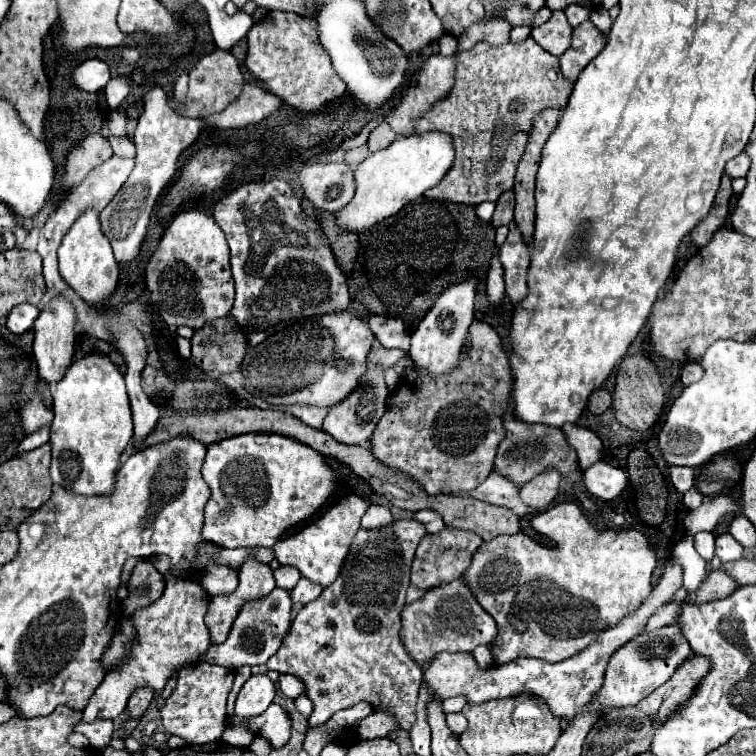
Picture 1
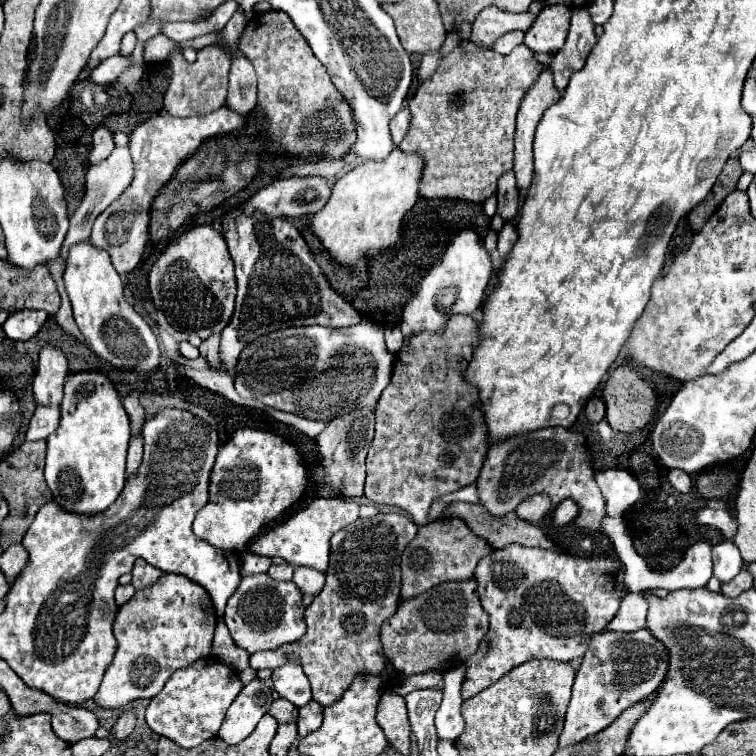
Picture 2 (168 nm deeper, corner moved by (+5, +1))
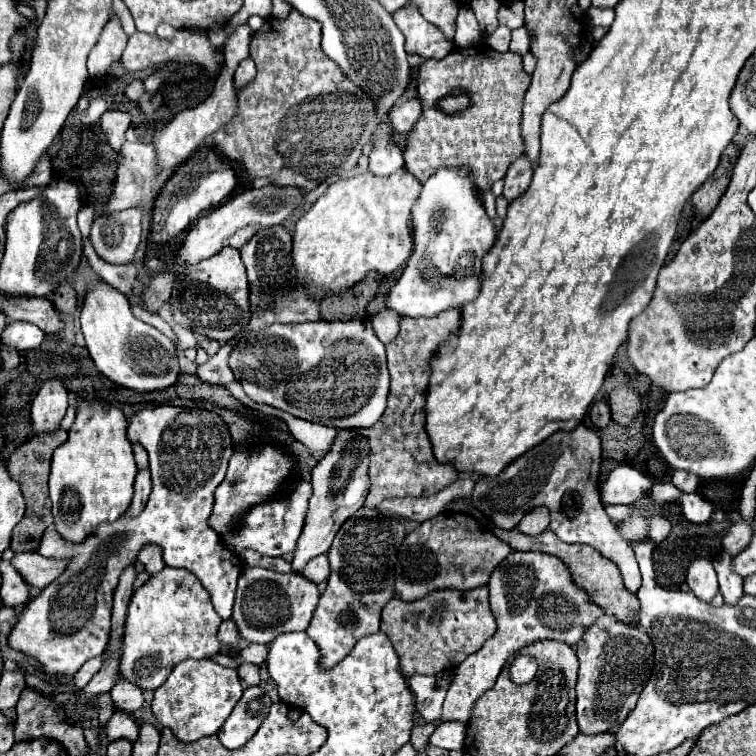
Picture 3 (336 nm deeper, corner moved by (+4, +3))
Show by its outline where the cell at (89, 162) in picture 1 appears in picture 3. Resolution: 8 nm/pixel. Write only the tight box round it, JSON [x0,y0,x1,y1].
[101,110,131,150]

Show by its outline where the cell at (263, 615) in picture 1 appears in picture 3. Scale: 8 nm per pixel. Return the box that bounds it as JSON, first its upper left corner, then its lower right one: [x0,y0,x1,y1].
[233,568,321,644]

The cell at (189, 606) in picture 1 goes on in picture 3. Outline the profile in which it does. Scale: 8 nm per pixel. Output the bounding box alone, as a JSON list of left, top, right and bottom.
[119,568,223,690]

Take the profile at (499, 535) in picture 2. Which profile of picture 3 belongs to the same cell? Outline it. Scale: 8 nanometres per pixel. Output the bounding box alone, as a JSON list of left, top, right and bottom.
[493,528,639,624]

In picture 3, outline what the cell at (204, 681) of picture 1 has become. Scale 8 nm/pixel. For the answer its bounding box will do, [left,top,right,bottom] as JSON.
[153,660,243,742]

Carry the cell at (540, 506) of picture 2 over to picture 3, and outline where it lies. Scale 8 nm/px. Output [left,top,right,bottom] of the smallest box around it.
[517,506,549,536]

